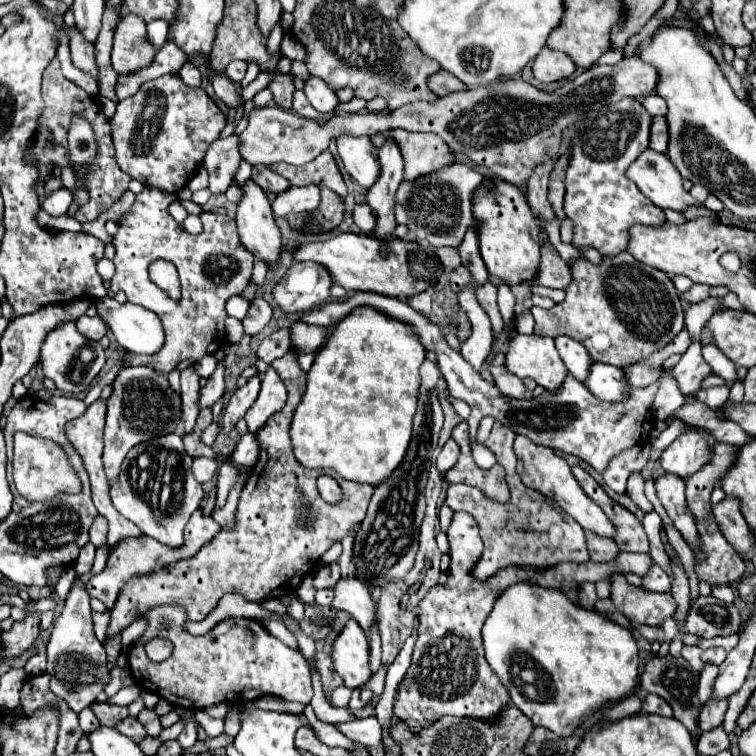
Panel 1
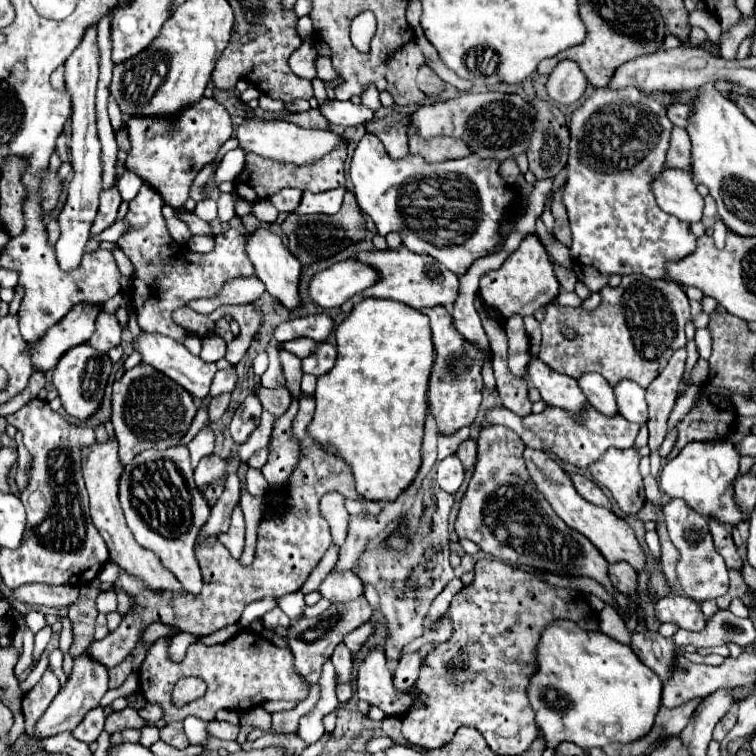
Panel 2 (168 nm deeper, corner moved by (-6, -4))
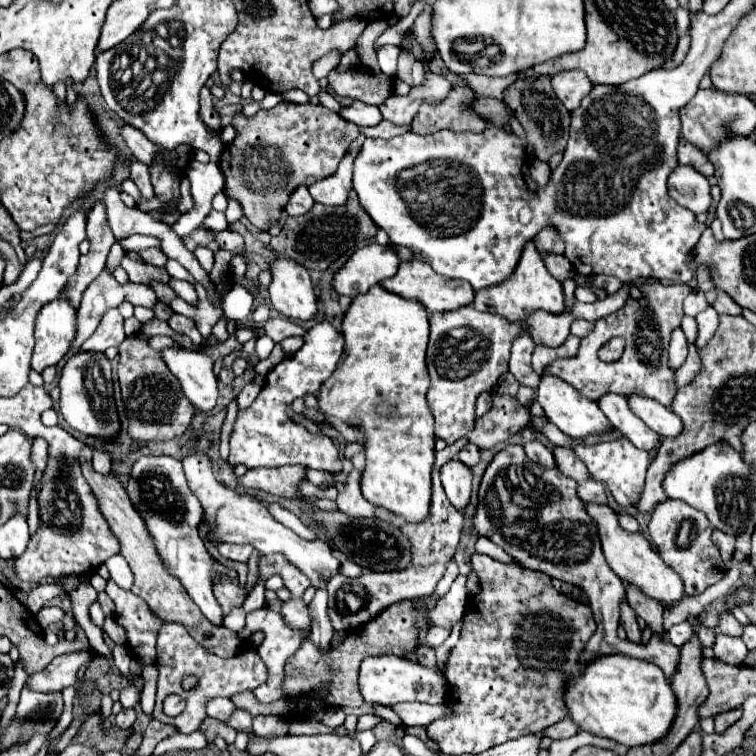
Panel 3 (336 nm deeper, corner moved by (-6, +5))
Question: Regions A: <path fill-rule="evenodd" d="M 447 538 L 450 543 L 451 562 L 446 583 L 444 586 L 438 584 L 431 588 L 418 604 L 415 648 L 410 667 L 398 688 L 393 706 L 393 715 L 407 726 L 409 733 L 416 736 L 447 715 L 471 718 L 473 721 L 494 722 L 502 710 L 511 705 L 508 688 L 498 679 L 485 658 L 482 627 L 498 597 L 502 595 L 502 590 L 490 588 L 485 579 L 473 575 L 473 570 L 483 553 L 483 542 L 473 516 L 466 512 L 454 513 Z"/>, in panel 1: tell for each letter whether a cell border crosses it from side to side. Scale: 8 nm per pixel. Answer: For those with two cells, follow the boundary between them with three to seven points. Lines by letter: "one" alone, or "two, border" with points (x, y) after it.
A: one

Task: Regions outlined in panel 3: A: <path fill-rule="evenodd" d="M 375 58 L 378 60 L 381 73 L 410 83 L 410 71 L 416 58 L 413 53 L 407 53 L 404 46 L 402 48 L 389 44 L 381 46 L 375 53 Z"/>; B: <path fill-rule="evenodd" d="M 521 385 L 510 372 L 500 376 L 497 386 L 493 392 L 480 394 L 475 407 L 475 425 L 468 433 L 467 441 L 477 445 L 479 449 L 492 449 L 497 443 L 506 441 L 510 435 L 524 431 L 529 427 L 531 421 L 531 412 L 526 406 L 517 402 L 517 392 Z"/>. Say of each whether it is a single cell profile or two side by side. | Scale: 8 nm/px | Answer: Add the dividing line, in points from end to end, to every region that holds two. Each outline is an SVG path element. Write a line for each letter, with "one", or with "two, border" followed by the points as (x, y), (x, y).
A: two, border (401, 48), (397, 57), (395, 75)
B: two, border (493, 392), (490, 401), (491, 407), (481, 416), (475, 418)

